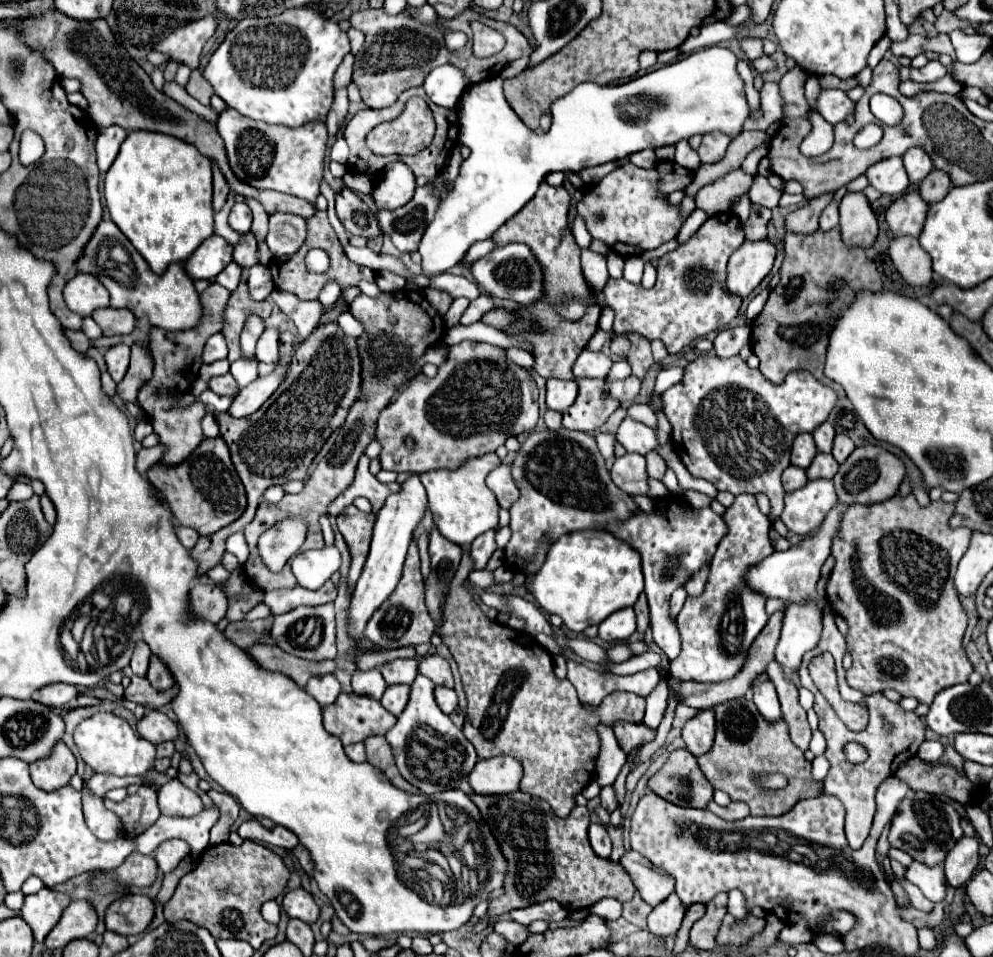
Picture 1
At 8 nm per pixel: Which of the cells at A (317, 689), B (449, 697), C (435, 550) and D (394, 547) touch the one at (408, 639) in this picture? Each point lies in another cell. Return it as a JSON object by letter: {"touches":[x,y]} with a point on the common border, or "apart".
{"A":"apart","B":"apart","C":{"touches":[426,605]},"D":{"touches":[394,587]}}

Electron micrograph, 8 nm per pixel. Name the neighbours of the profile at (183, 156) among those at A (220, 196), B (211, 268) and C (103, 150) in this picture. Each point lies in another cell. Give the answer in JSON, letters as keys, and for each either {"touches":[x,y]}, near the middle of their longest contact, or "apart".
{"A":{"touches":[212,186]},"B":{"touches":[197,248]},"C":{"touches":[118,152]}}

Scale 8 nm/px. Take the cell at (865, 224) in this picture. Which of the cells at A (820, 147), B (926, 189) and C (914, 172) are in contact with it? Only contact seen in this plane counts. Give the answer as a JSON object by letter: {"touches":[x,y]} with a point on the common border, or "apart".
{"A":"apart","B":"apart","C":"apart"}

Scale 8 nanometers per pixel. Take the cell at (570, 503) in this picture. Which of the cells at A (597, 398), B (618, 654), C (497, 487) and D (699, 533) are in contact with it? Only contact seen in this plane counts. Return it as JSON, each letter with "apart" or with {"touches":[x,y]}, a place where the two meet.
{"A":{"touches":[578,430]},"B":"apart","C":{"touches":[515,485]},"D":{"touches":[620,520]}}

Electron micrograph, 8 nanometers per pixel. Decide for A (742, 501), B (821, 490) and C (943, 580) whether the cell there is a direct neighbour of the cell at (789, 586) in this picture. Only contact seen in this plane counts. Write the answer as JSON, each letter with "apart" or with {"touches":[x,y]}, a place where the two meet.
{"A":{"touches":[748,571]},"B":{"touches":[822,521]},"C":{"touches":[838,531]}}

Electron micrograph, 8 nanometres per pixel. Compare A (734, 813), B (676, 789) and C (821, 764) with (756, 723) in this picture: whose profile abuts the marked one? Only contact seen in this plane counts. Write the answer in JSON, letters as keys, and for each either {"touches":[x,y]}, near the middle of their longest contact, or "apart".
{"A":{"touches":[745,803]},"B":{"touches":[704,774]},"C":{"touches":[813,775]}}

